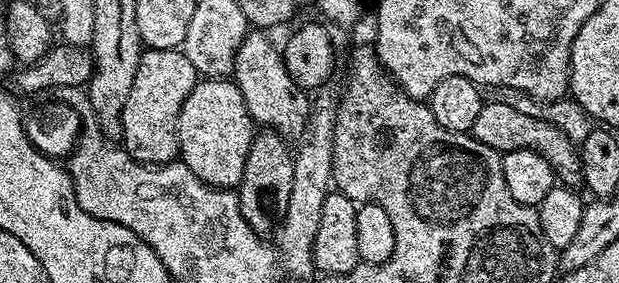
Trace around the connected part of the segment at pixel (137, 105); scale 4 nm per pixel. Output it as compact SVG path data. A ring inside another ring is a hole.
M145 49L138 64L138 76L134 76L134 88L130 88L130 96L126 96L126 108L122 112L122 145L130 157L147 166L163 166L175 159L180 152L178 144L178 116L182 112L182 104L186 104L186 96L196 87L198 73L193 64L186 58L183 50L149 50Z

